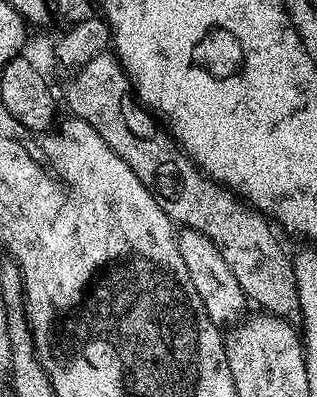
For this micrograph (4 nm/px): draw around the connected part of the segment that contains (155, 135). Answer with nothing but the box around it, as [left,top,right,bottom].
[66,51,300,318]

